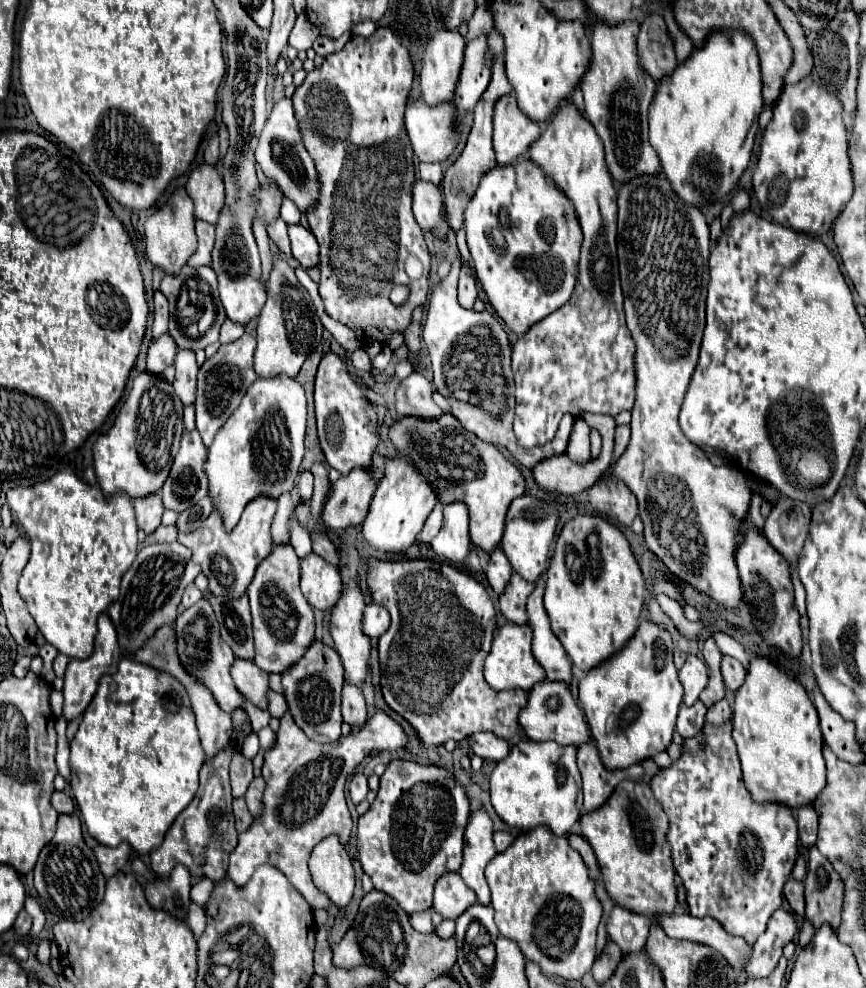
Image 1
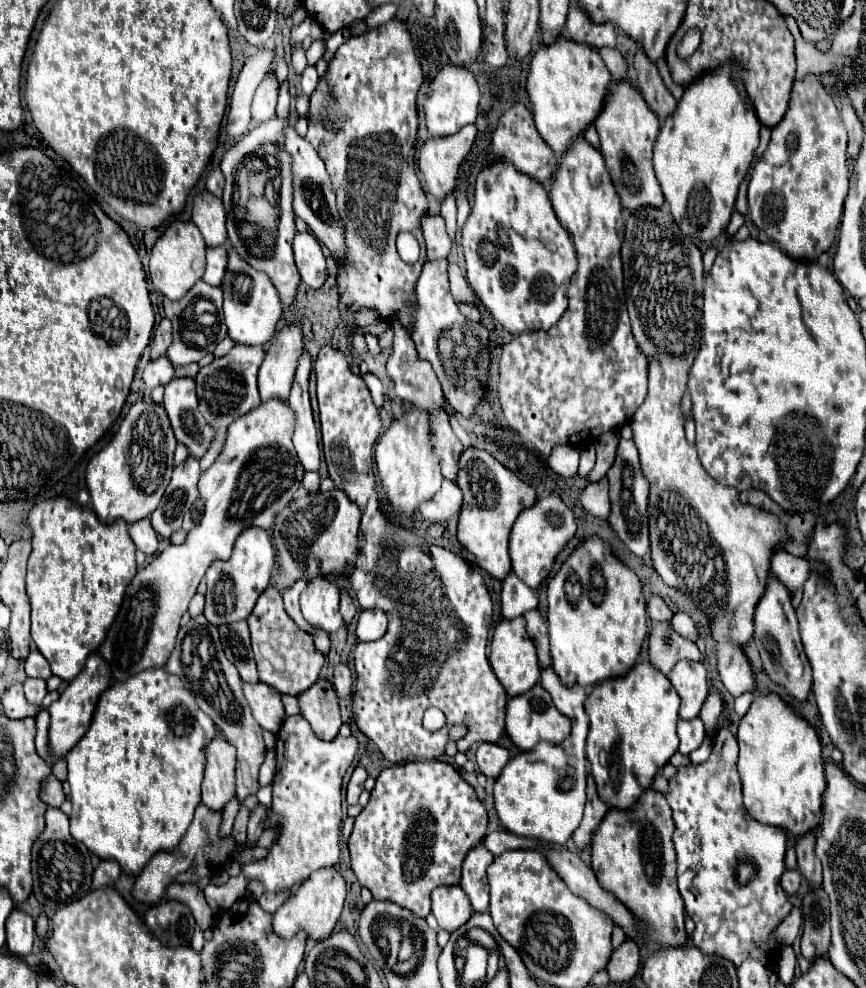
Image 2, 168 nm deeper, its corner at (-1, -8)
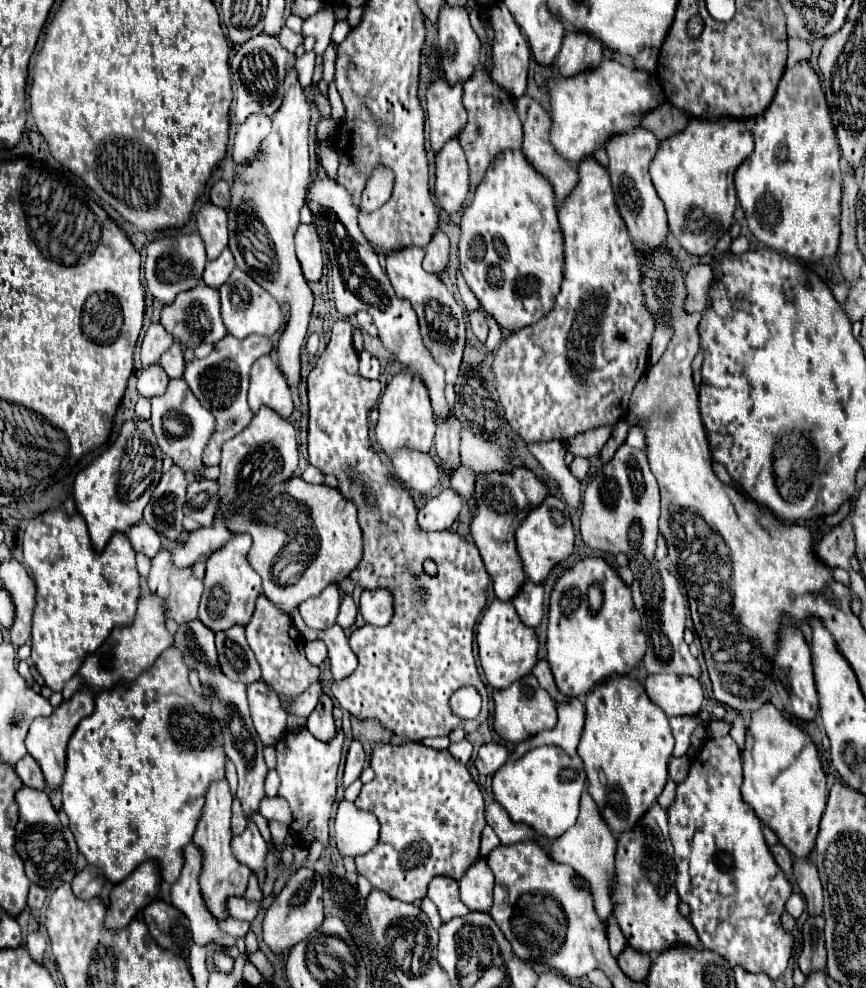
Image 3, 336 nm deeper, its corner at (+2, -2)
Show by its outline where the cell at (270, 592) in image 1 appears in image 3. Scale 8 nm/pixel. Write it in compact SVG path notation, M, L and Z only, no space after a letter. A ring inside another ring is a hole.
M259 595L255 603L255 611L251 621L245 625L245 635L249 641L249 647L253 649L261 671L263 671L263 681L279 693L281 699L285 697L295 697L303 693L311 683L319 679L319 667L309 663L305 653L303 653L303 637L293 625L291 617L281 611L277 605L273 605L265 595Z

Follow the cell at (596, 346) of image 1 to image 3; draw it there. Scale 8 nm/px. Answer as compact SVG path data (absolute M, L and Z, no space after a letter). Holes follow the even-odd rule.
M585 157L583 161L579 161L577 165L577 173L579 173L579 183L577 187L565 197L565 201L561 203L561 207L557 209L559 213L559 223L561 223L561 231L565 237L565 271L563 271L563 285L561 285L561 293L557 295L555 307L549 311L547 317L543 317L541 321L537 321L531 327L523 327L521 331L511 333L507 339L501 341L501 345L493 351L493 375L495 375L495 383L497 383L497 395L499 395L499 403L505 411L505 419L509 421L509 425L513 427L513 431L525 441L525 443L543 443L543 441L567 441L577 433L589 431L589 429L597 429L603 425L613 425L619 421L619 417L627 415L627 405L629 405L629 397L637 385L637 381L643 377L645 369L647 369L647 359L649 359L649 345L653 339L653 319L649 315L649 311L643 305L643 295L641 295L641 273L639 273L639 257L635 253L635 247L631 243L627 225L623 225L623 219L619 217L617 205L615 205L615 197L613 197L613 189L611 189L611 181L607 177L607 169L603 165L599 165L593 157Z

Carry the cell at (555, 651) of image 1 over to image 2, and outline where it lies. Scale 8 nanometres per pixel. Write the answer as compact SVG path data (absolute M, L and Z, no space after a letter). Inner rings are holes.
M550 669L542 671L542 687L550 693L556 709L566 715L570 721L576 721L570 737L564 745L540 743L534 751L526 751L510 759L494 783L494 805L502 825L520 837L532 837L542 843L564 845L576 827L580 825L582 811L586 805L586 733L588 733L588 715L584 711L586 693L582 687L564 687L558 675Z

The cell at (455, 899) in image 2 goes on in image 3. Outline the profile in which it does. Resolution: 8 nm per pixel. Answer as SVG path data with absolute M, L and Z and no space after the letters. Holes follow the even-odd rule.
M435 877L429 885L427 897L437 905L443 923L451 921L453 917L463 917L469 909L463 905L459 897L459 885L451 877Z

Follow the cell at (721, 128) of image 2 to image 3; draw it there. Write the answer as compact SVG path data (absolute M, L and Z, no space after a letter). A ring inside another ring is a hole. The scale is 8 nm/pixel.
M693 117L681 133L661 141L659 151L649 165L649 173L657 195L665 203L669 229L687 253L711 253L717 239L731 227L737 209L733 175L751 151L751 131L745 129L743 121L731 117L721 117L715 123Z

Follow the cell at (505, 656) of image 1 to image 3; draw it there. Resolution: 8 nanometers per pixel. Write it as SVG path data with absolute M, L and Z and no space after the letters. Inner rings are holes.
M495 599L481 617L477 627L477 645L479 645L479 661L485 671L487 683L493 689L505 689L513 681L531 673L537 663L537 635L535 629L523 625L519 615L515 613L511 601Z

